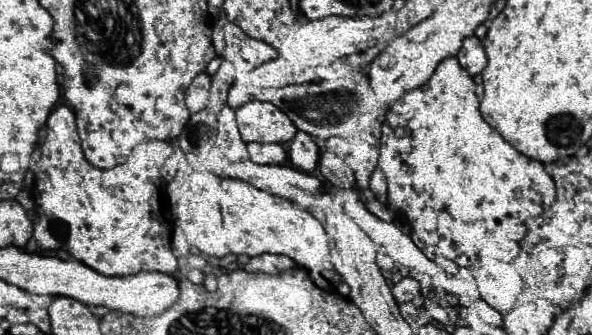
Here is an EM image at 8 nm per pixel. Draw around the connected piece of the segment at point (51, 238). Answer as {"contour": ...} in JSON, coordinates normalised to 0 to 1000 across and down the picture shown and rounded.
{"contour":[[[110,310],[93,316],[79,355],[78,379],[81,400],[73,418],[73,460],[56,490],[63,573],[56,591],[56,645],[63,663],[56,710],[49,716],[42,746],[52,758],[66,746],[117,746],[123,770],[144,782],[144,794],[150,794],[154,806],[198,830],[235,818],[238,806],[296,818],[302,806],[289,722],[296,657],[289,609],[279,597],[279,543],[272,537],[272,501],[279,496],[279,478],[292,460],[289,430],[275,418],[248,418],[225,448],[215,484],[188,507],[164,507],[137,460],[137,415],[127,364],[127,334],[120,319]]]}

